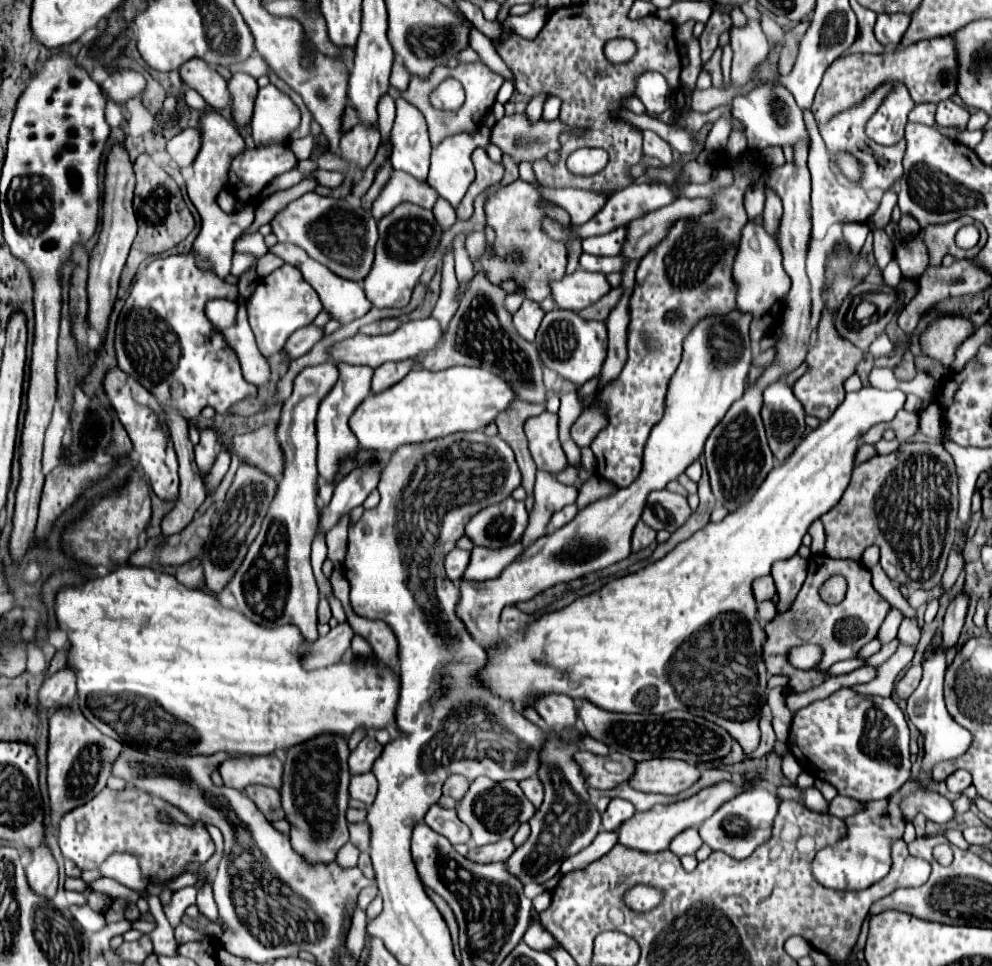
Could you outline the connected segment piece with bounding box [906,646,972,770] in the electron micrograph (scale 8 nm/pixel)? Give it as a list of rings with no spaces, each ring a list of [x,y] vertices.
[[[944,646],[938,648],[938,652],[924,662],[924,676],[920,680],[920,686],[912,692],[908,698],[908,716],[914,722],[914,726],[922,732],[924,736],[924,770],[932,770],[936,762],[940,760],[950,760],[968,750],[968,744],[972,740],[970,732],[956,724],[952,716],[948,716],[946,706],[944,706],[944,696],[942,696],[942,682],[944,682],[944,670],[946,670],[946,650]]]

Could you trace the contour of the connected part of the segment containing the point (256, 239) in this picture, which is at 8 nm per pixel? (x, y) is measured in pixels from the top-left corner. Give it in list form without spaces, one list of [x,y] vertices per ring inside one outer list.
[[[256,232],[252,236],[244,236],[236,242],[236,252],[248,252],[252,256],[262,256],[268,252],[266,244],[264,244],[264,238]]]

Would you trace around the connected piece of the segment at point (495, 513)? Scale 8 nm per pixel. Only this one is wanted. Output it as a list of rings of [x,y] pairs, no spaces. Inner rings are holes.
[[[508,498],[500,504],[484,508],[484,512],[478,512],[466,526],[466,536],[470,536],[476,546],[510,546],[522,538],[526,520],[528,516],[524,502]]]

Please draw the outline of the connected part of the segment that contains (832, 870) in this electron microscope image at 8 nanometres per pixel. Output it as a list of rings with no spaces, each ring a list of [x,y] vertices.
[[[896,792],[892,794],[890,800],[878,800],[878,802],[868,802],[868,808],[864,812],[858,812],[850,818],[846,818],[848,824],[848,834],[834,846],[828,846],[818,852],[812,872],[820,884],[826,888],[836,888],[836,890],[862,890],[878,882],[890,872],[890,846],[892,840],[902,838],[904,832],[904,816],[900,812],[900,798],[904,794]]]

